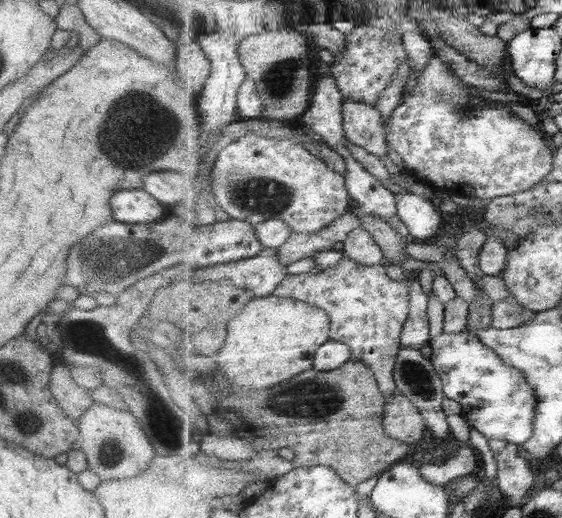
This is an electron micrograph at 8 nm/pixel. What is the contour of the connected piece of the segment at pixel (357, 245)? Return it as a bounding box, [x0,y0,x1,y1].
[343,229,386,266]

